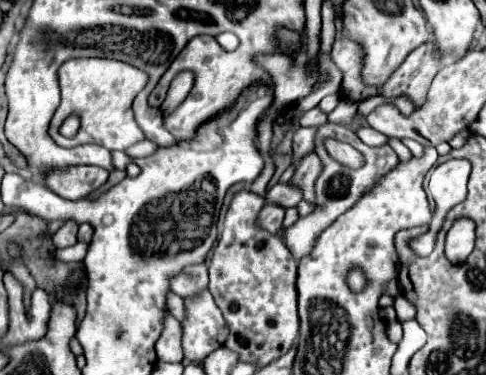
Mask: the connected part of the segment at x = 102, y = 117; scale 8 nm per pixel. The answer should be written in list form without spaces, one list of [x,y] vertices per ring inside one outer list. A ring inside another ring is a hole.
[[[76,57],[62,63],[58,69],[60,81],[60,105],[56,109],[56,135],[50,135],[60,147],[76,147],[82,143],[98,143],[108,151],[124,151],[130,145],[144,139],[132,115],[132,99],[146,85],[148,75],[128,63],[114,59],[88,59]],[[76,113],[80,117],[80,129],[74,139],[66,139],[58,133],[58,127],[66,115]]]

